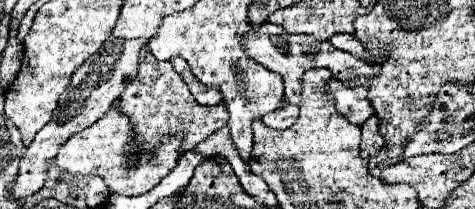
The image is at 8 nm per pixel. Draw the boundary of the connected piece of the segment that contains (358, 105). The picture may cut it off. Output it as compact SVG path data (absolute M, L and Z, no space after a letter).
M331 80L327 90L335 96L335 106L337 110L353 124L361 126L367 118L371 118L375 114L375 108L371 106L369 98L367 98L367 88L359 86L359 88L347 88L343 86L339 80Z

